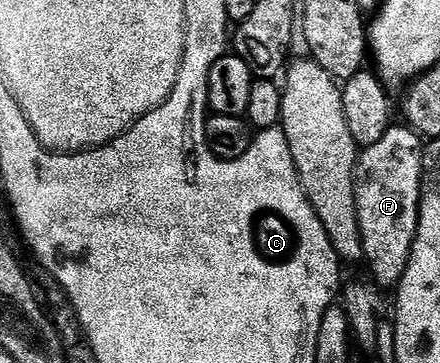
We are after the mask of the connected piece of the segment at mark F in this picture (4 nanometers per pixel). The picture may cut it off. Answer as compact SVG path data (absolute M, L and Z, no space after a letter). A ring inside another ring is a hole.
M393 126L377 142L377 146L369 146L358 153L355 165L355 197L359 211L359 229L363 239L363 260L371 271L371 276L379 284L398 285L405 274L405 266L409 266L411 247L419 225L419 199L423 193L423 154L424 141L418 132L410 127Z

